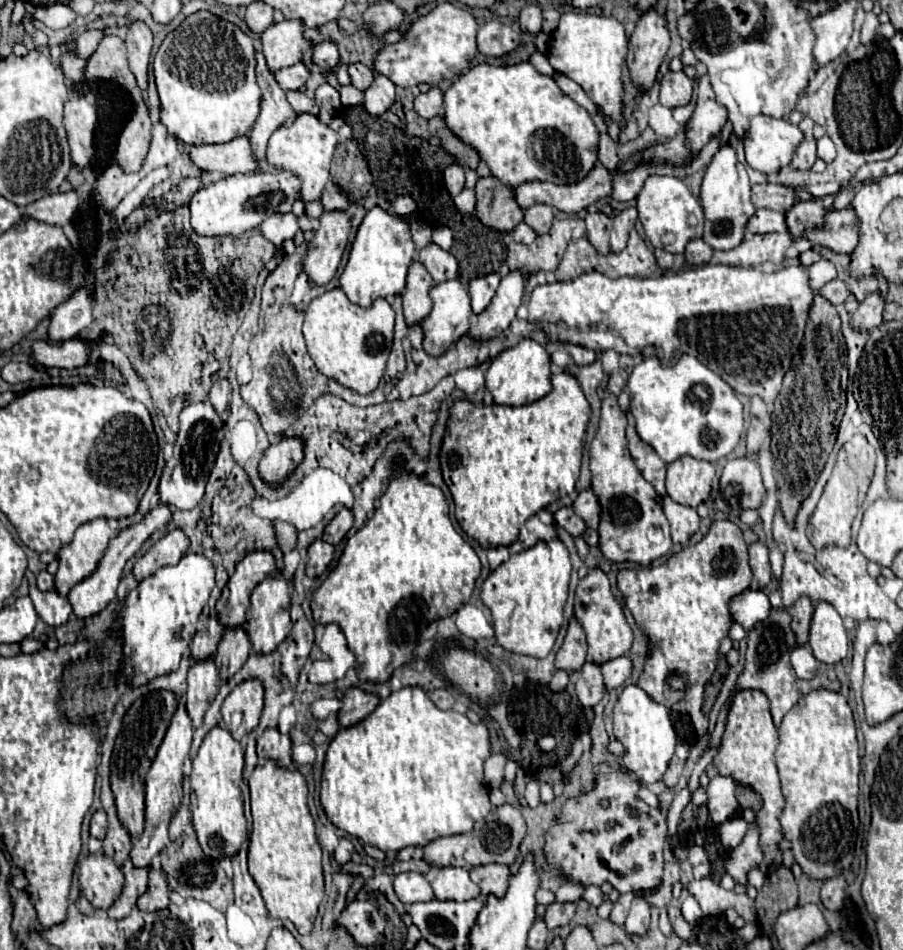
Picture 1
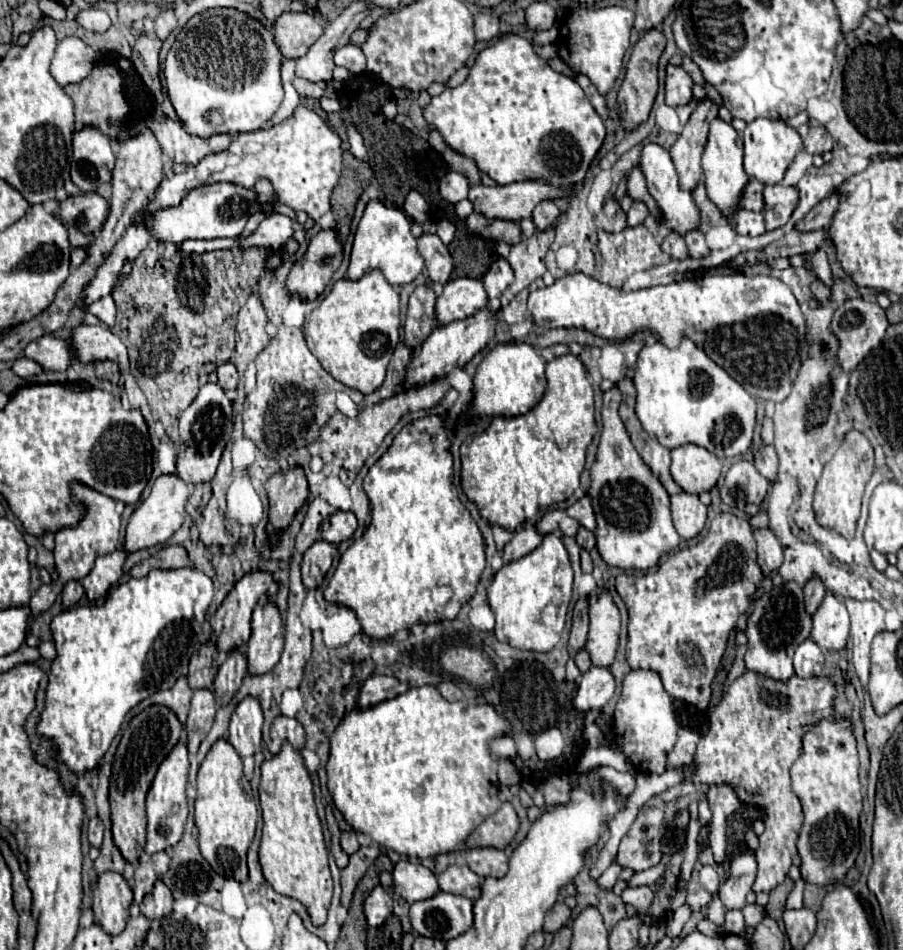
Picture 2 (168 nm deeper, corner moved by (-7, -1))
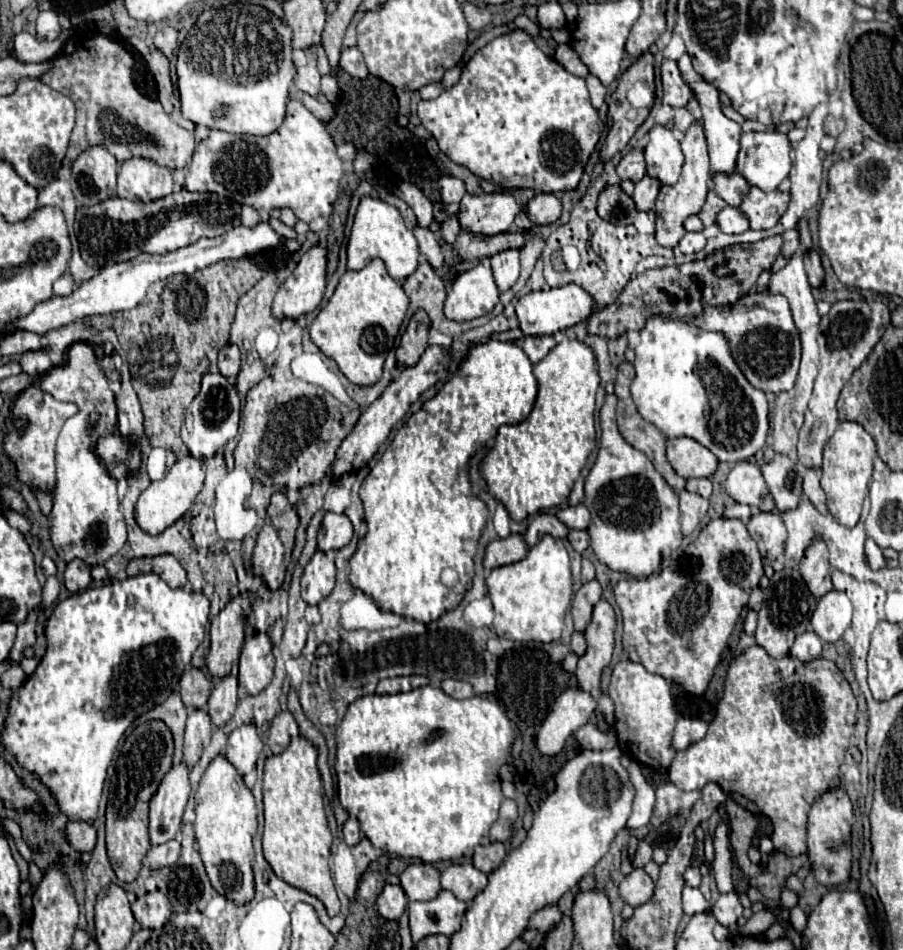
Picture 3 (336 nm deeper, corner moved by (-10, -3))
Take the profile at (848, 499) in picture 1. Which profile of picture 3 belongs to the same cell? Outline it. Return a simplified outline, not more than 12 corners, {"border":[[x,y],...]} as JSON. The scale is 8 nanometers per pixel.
{"border":[[840,422],[824,448],[830,514],[856,526],[876,444],[858,422]]}

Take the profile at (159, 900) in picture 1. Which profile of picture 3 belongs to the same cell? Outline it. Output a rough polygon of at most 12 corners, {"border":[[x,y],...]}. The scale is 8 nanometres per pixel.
{"border":[[156,890],[136,898],[132,912],[142,928],[168,922],[172,908]]}

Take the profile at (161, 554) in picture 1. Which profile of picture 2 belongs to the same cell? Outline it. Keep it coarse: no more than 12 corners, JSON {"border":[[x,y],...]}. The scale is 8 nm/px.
{"border":[[165,546],[131,570],[133,578],[153,568],[191,566],[185,548]]}

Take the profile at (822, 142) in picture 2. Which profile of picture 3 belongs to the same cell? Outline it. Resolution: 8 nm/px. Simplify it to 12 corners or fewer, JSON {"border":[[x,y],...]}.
{"border":[[828,116],[824,132],[838,136],[844,130],[844,118]]}

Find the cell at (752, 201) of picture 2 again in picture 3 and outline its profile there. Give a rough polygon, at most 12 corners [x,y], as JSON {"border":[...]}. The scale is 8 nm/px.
{"border":[[714,174],[714,192],[740,206],[750,184],[740,174]]}

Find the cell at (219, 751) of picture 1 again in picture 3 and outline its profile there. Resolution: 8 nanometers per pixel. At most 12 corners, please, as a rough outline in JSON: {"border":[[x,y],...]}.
{"border":[[216,756],[196,792],[194,832],[214,890],[254,898],[256,804]]}

